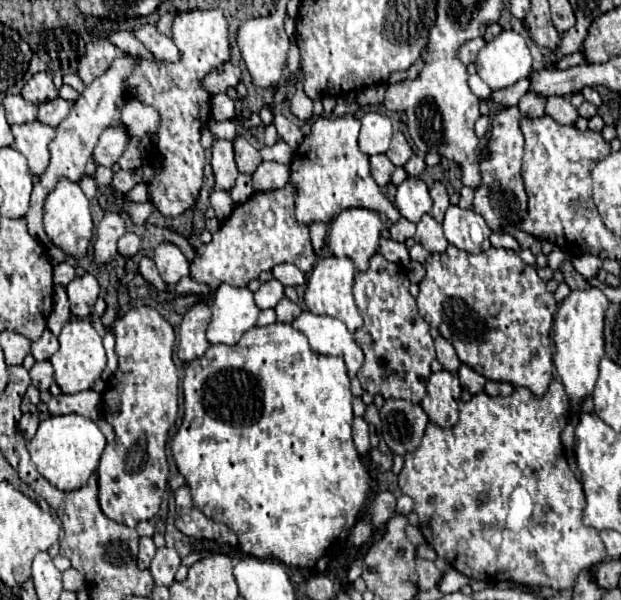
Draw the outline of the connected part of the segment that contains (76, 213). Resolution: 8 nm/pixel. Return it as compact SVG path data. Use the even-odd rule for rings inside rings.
M60 180L58 186L48 194L44 204L44 230L54 246L58 246L62 252L74 258L82 258L88 254L92 236L94 236L94 224L90 214L90 202L80 190L78 184L70 180Z

